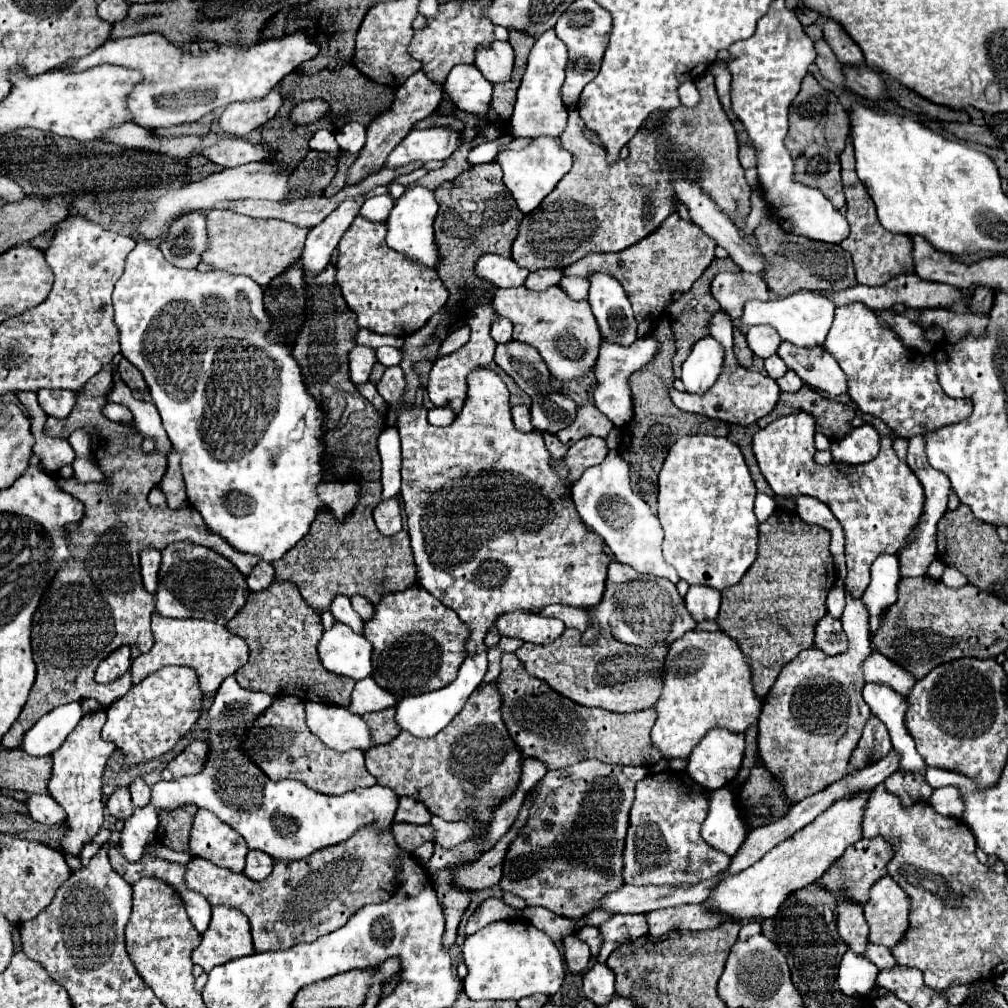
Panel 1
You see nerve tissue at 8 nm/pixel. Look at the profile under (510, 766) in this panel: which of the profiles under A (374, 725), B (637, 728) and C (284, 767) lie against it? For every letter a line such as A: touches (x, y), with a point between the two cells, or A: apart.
A: touches (389, 741)
B: touches (506, 724)
C: touches (367, 769)

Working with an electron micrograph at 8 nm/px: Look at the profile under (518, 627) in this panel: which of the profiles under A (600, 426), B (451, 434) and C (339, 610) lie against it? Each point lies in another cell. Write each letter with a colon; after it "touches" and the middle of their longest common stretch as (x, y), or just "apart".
A: apart
B: touches (515, 609)
C: apart

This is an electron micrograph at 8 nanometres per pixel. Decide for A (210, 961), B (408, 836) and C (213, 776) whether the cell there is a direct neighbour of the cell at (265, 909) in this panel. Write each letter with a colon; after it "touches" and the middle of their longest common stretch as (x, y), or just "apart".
A: touches (244, 915)
B: touches (394, 838)
C: touches (334, 845)

